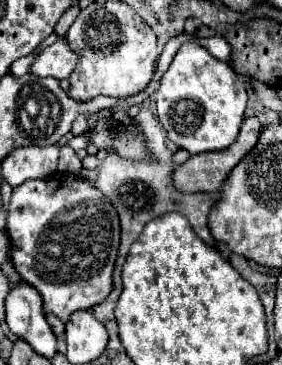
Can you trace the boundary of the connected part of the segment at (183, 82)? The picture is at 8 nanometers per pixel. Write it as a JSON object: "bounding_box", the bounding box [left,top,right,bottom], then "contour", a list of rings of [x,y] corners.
{"bounding_box":[153,43,247,153],"contour":[[[185,43],[161,77],[161,87],[153,93],[155,113],[169,139],[189,153],[227,149],[239,133],[247,107],[245,77],[231,71],[229,63],[211,57],[203,47]]]}

